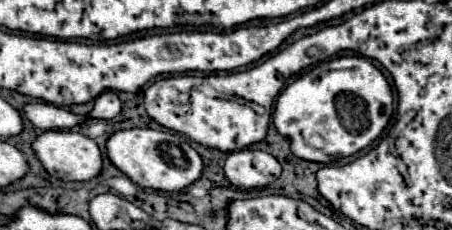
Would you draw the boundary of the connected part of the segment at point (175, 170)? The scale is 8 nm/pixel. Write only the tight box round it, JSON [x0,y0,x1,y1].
[106,129,202,191]

